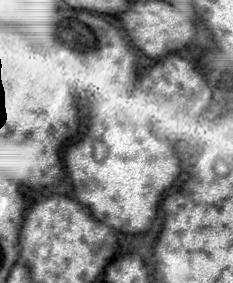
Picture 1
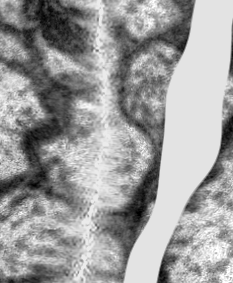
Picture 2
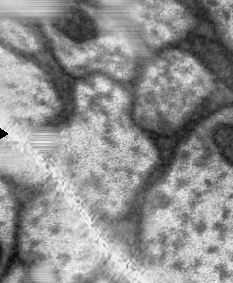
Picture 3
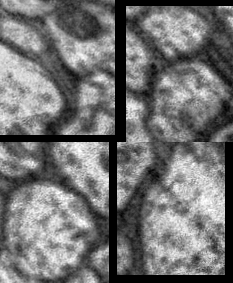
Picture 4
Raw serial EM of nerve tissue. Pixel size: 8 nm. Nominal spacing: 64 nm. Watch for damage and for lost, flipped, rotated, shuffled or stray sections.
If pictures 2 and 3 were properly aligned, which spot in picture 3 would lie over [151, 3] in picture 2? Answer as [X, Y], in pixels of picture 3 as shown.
[167, 13]

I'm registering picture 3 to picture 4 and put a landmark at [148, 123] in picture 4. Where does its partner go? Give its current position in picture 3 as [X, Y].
[133, 111]

